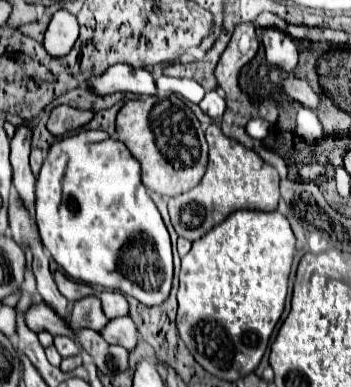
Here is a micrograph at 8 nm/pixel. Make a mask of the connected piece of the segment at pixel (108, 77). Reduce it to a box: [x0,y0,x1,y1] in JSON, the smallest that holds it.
[87,65,155,95]

